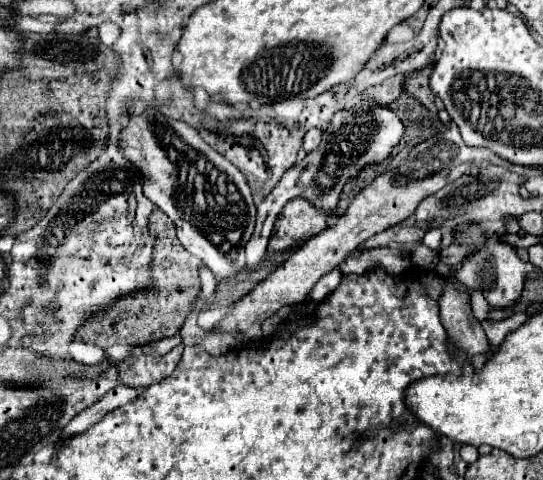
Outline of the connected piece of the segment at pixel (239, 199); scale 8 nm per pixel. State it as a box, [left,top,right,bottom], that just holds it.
[118,107,256,279]

